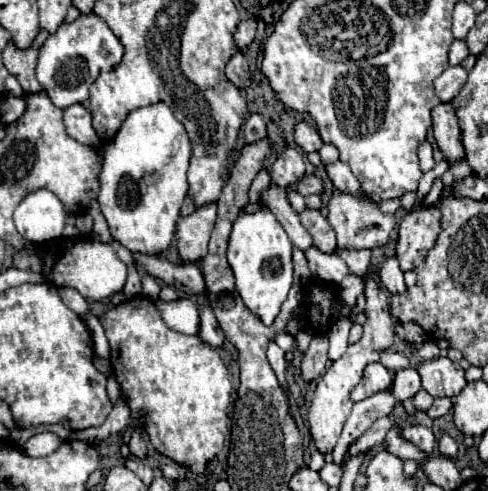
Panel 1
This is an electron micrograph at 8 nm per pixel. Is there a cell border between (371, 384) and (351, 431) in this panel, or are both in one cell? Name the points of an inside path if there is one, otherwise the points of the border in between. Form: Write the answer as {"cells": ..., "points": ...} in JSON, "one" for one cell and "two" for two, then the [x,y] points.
{"cells":"two","points":[[355,403],[361,402],[362,400],[365,400],[366,398],[369,398],[370,396],[377,394],[378,392],[391,391]]}

